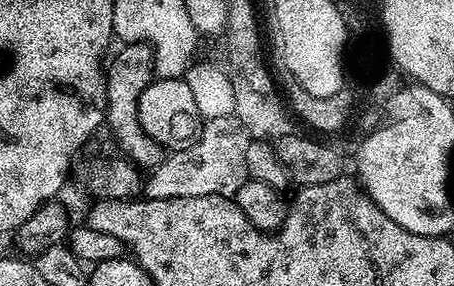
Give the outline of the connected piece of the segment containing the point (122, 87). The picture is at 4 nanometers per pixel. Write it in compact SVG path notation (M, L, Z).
M127 43L120 49L122 51L113 60L110 58L104 68L107 127L121 138L122 145L129 150L127 155L130 160L146 159L150 165L156 165L163 158L163 148L141 128L139 121L139 99L143 97L143 89L147 89L147 85L155 78L153 49L146 43Z

